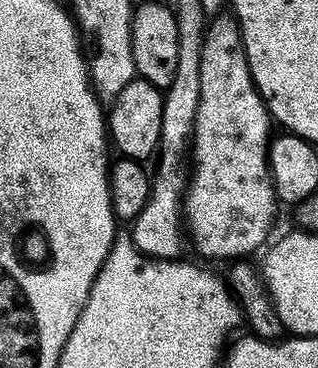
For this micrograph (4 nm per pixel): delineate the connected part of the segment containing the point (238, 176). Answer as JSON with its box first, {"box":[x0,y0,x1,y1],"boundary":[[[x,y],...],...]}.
{"box":[183,16,279,260],"boundary":[[[232,16],[217,18],[208,23],[202,40],[201,71],[199,72],[198,112],[194,118],[191,139],[193,176],[188,179],[183,193],[183,226],[187,238],[205,258],[241,260],[266,245],[265,237],[273,226],[279,203],[273,190],[273,177],[269,171],[269,144],[271,119],[265,101],[253,83],[243,48],[241,30]]]}

